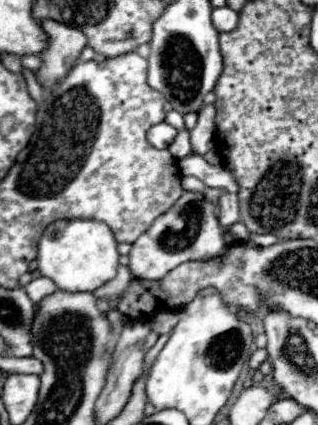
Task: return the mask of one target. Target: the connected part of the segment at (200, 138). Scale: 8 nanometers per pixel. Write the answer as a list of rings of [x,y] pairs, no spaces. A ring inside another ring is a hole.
[[[203,106],[197,126],[191,130],[191,148],[193,154],[205,156],[209,150],[215,148],[215,106]]]

